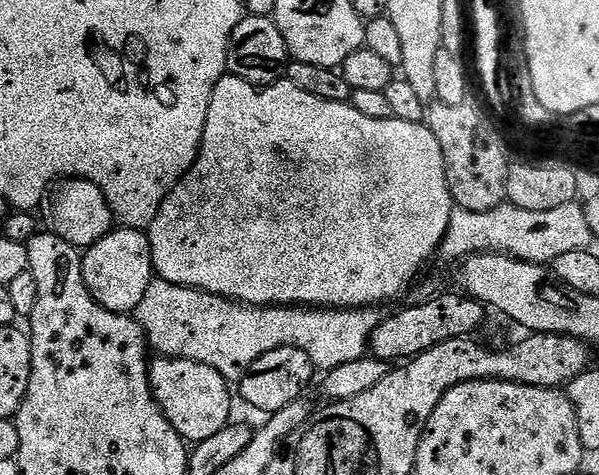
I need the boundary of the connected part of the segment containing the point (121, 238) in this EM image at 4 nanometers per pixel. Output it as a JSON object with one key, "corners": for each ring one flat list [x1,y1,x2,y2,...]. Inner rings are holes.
{"corners":[[129,225,110,231,103,239,98,239,85,248,82,255,84,285,88,285,90,296,104,309,117,315,137,312,148,285,156,278,154,262,150,256,150,237,146,231,137,231],[94,243,94,244,93,244]]}

